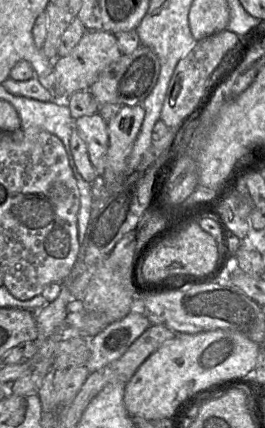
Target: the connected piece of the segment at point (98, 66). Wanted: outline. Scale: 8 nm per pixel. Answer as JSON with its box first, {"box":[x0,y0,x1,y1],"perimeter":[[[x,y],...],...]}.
{"box":[51,30,121,100],"perimeter":[[[87,30],[69,55],[59,57],[54,61],[51,94],[56,99],[67,100],[76,91],[88,90],[99,73],[119,59],[121,55],[116,36],[113,33],[102,30]]]}

